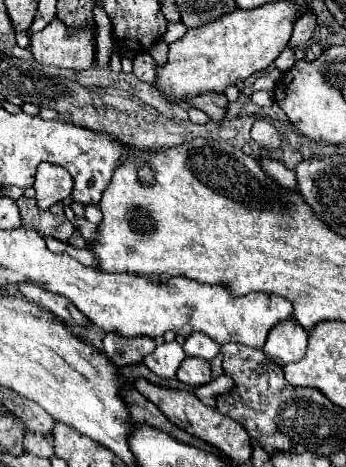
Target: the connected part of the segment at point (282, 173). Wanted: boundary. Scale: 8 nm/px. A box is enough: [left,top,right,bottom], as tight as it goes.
[260,159,296,189]

